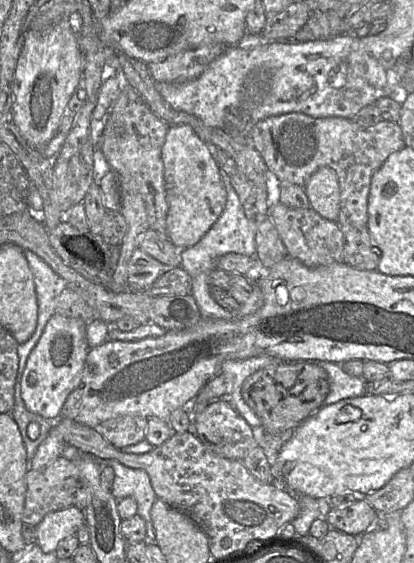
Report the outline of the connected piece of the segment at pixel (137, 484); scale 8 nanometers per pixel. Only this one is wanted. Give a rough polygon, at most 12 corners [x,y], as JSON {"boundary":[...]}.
{"boundary":[[112,459],[111,492],[132,497],[146,523],[145,544],[155,544],[151,508],[157,499],[148,473]]}

